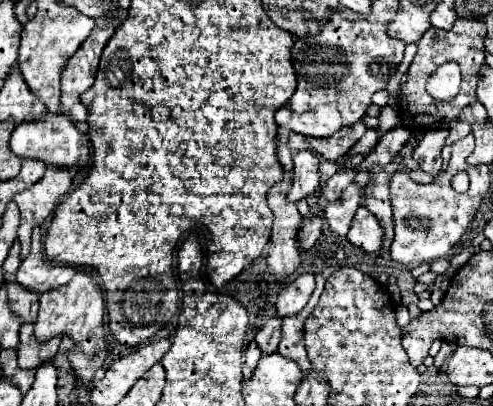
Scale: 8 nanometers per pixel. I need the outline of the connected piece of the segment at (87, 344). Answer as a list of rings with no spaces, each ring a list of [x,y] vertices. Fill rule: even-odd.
[[[77,270],[73,280],[53,292],[43,292],[39,302],[39,316],[35,322],[35,338],[39,342],[53,338],[55,334],[65,334],[73,340],[73,348],[69,350],[69,360],[75,368],[75,376],[79,380],[91,380],[95,370],[103,366],[107,356],[105,342],[105,298],[103,290],[97,286],[95,278],[87,270]]]

